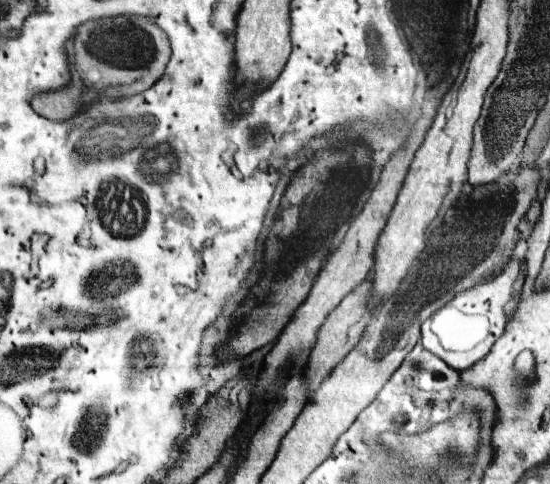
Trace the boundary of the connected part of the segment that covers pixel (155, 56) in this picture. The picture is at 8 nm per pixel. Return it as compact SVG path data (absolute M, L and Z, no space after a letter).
M115 16L115 18L101 18L101 20L89 20L79 28L79 34L69 38L65 44L65 52L67 52L67 60L69 60L69 72L71 72L71 82L67 86L63 86L61 90L53 90L53 92L41 92L35 94L29 102L31 108L49 118L49 120L67 120L73 114L79 112L81 108L81 94L83 90L91 90L95 88L95 92L89 92L89 96L93 94L101 94L101 96L113 96L113 98L125 98L131 94L139 94L147 88L151 88L161 76L163 70L169 62L171 56L171 46L169 46L169 38L167 34L147 16Z

